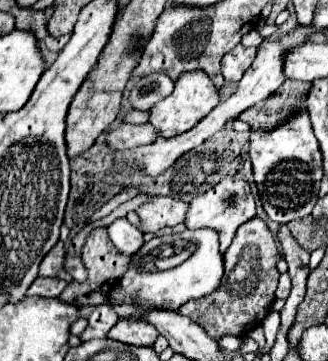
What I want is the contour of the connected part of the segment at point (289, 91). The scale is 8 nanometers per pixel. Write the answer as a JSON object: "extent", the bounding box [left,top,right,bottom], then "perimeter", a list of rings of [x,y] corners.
{"extent":[238,81,310,131],"perimeter":[[[288,81],[278,91],[274,91],[268,99],[264,99],[260,109],[250,107],[238,119],[250,123],[252,131],[260,127],[276,127],[276,123],[282,123],[284,119],[288,119],[288,115],[292,115],[292,111],[296,111],[296,107],[300,107],[296,99],[308,89],[310,89],[310,83]]]}

